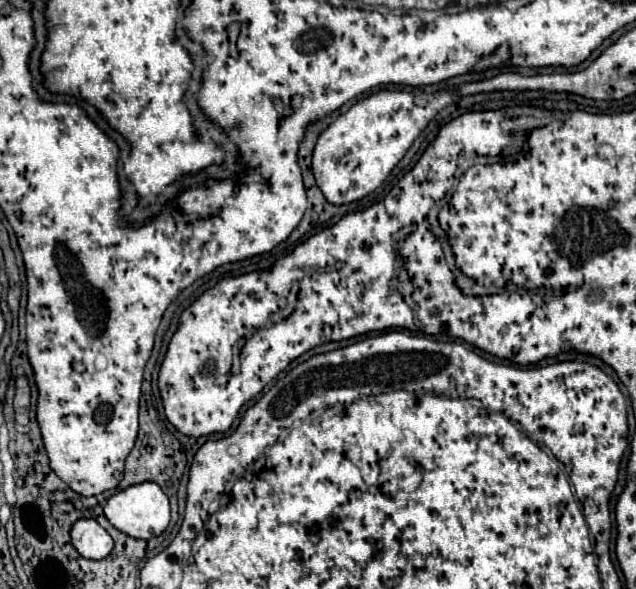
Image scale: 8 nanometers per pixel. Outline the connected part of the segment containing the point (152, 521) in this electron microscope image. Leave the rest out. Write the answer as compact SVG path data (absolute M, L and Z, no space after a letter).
M141 482L135 486L129 486L117 494L113 494L105 504L105 516L107 520L121 530L123 534L131 538L149 540L159 536L169 526L169 498L155 482Z

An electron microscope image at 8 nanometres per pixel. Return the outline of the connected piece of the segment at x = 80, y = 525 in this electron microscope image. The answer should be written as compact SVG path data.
M81 518L73 524L71 544L83 558L91 560L103 560L113 550L113 538L91 518Z

